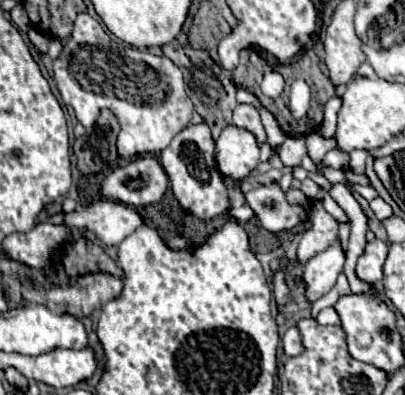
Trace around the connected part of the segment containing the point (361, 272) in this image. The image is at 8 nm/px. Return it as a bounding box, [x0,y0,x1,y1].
[357,239,389,283]

